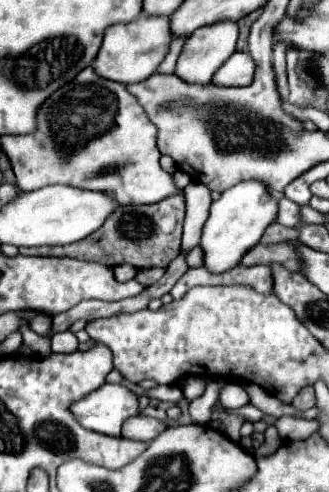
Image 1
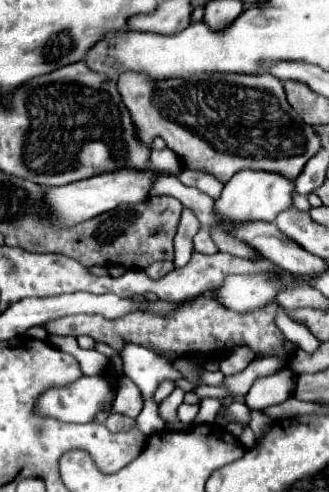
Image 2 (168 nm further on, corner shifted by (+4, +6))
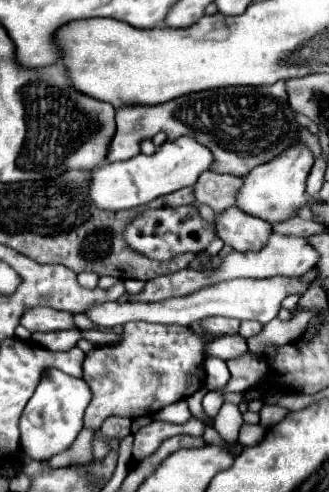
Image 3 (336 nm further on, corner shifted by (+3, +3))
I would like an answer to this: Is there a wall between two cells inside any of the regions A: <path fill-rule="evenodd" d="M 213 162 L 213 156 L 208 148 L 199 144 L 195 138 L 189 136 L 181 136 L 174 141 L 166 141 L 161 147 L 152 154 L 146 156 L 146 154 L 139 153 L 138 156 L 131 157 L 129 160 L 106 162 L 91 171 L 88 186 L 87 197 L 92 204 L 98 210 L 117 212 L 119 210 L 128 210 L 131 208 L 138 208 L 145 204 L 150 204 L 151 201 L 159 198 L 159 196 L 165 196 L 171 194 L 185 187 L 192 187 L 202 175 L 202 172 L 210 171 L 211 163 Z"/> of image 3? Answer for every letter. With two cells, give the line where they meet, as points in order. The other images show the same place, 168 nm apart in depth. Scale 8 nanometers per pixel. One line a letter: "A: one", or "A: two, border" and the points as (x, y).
A: one

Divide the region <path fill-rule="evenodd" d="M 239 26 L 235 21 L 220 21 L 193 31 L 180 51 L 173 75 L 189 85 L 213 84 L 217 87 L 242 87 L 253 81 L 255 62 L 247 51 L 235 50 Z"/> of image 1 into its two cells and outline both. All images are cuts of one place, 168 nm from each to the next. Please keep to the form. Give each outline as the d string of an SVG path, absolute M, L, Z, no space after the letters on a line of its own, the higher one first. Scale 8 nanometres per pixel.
M220 21L193 31L192 35L187 36L184 46L177 57L173 75L179 77L182 82L189 83L189 85L210 84L214 72L235 51L239 35L238 27L235 21Z
M247 51L232 52L232 55L214 72L210 84L217 87L242 87L253 81L255 62Z

